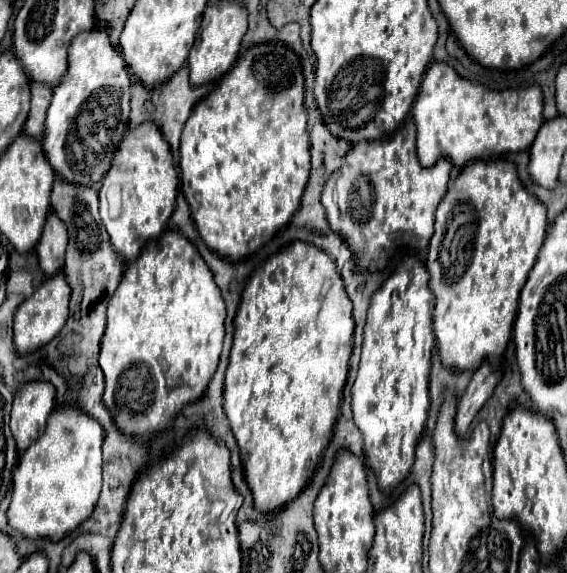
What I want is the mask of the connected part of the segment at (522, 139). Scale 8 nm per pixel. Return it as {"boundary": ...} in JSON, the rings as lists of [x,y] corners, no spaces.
{"boundary":[[[433,62],[421,82],[413,118],[421,164],[429,166],[445,156],[455,166],[465,166],[469,160],[529,148],[543,124],[543,92],[537,84],[525,90],[491,90],[461,78],[447,62]]]}

